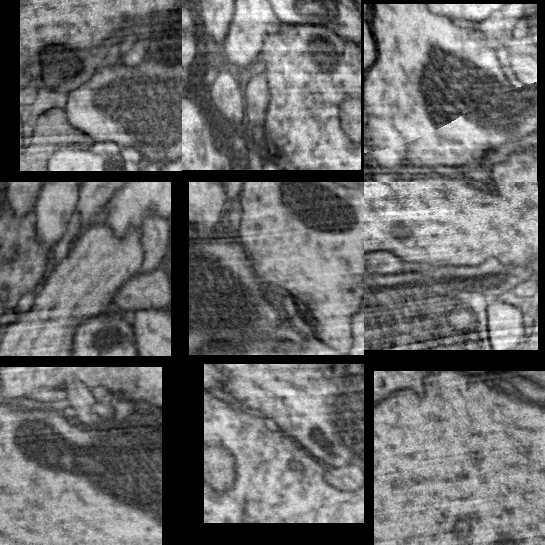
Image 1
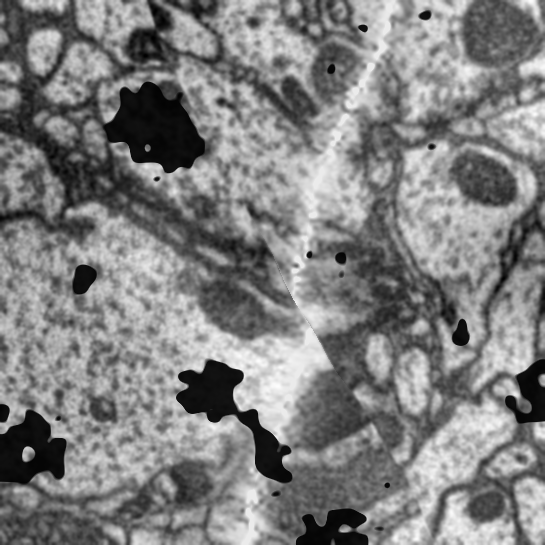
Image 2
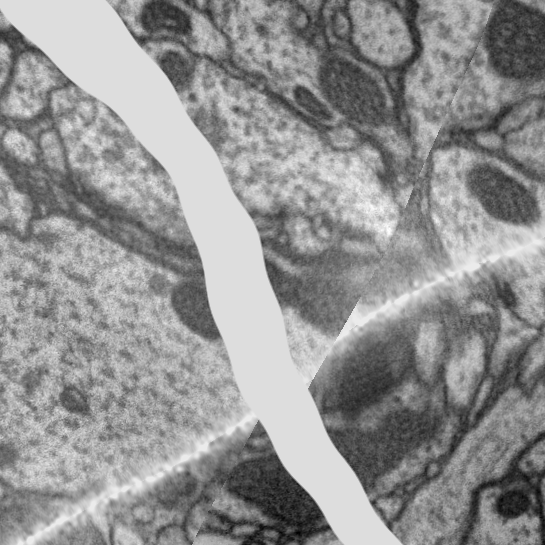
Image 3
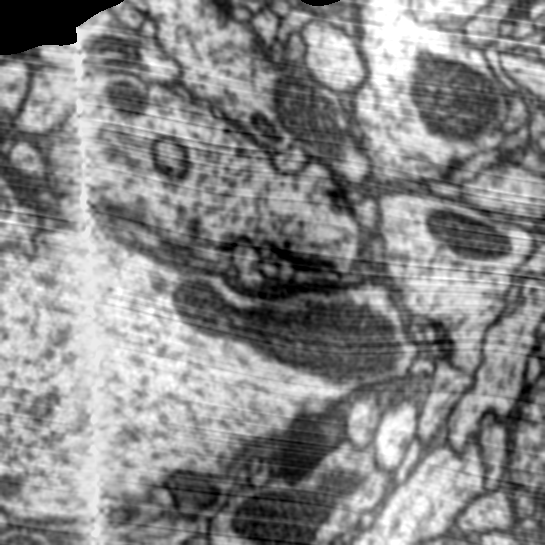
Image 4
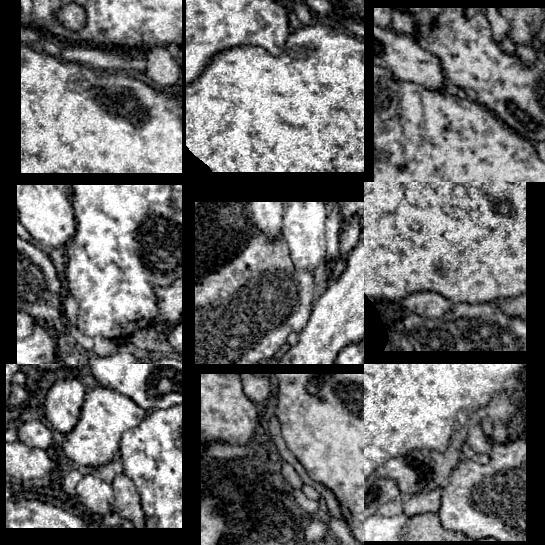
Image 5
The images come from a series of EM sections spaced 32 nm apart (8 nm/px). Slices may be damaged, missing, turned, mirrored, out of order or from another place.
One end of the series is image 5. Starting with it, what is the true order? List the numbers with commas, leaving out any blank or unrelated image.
5, 2, 3, 4, 1

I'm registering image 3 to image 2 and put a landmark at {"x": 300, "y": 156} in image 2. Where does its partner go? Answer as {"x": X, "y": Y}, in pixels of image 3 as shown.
{"x": 327, "y": 154}

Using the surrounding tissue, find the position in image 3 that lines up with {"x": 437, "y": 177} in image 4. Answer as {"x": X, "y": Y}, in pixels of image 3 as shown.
{"x": 485, "y": 127}

